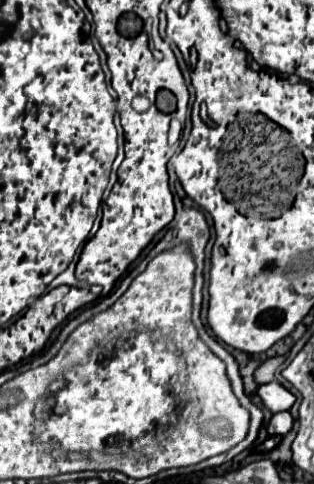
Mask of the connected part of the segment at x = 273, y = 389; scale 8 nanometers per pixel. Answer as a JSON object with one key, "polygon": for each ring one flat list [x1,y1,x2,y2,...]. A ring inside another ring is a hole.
{"polygon":[[272,381,272,383,266,383,266,385,260,385,258,387,258,395,262,397,264,405,272,411,272,413,280,413,280,411,288,411,296,397,278,381]]}

